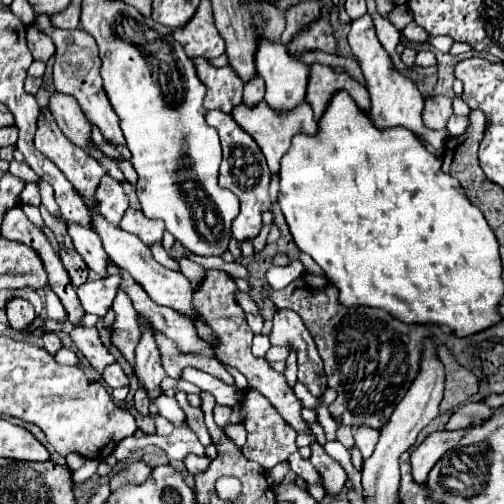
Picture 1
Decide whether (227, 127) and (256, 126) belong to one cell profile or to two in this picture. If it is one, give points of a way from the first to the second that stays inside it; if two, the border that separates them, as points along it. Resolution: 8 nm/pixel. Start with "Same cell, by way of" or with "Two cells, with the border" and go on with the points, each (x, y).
Two cells, with the border (231, 113), (235, 122), (247, 134), (250, 134), (259, 145), (259, 148), (261, 148), (270, 173)

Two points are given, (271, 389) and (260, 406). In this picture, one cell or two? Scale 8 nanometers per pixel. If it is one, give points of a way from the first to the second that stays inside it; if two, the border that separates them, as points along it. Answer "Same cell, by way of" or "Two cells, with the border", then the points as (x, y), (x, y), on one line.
Two cells, with the border (248, 387), (253, 387), (261, 392), (271, 402), (274, 409), (277, 409), (277, 412), (281, 414), (283, 420), (298, 433)

